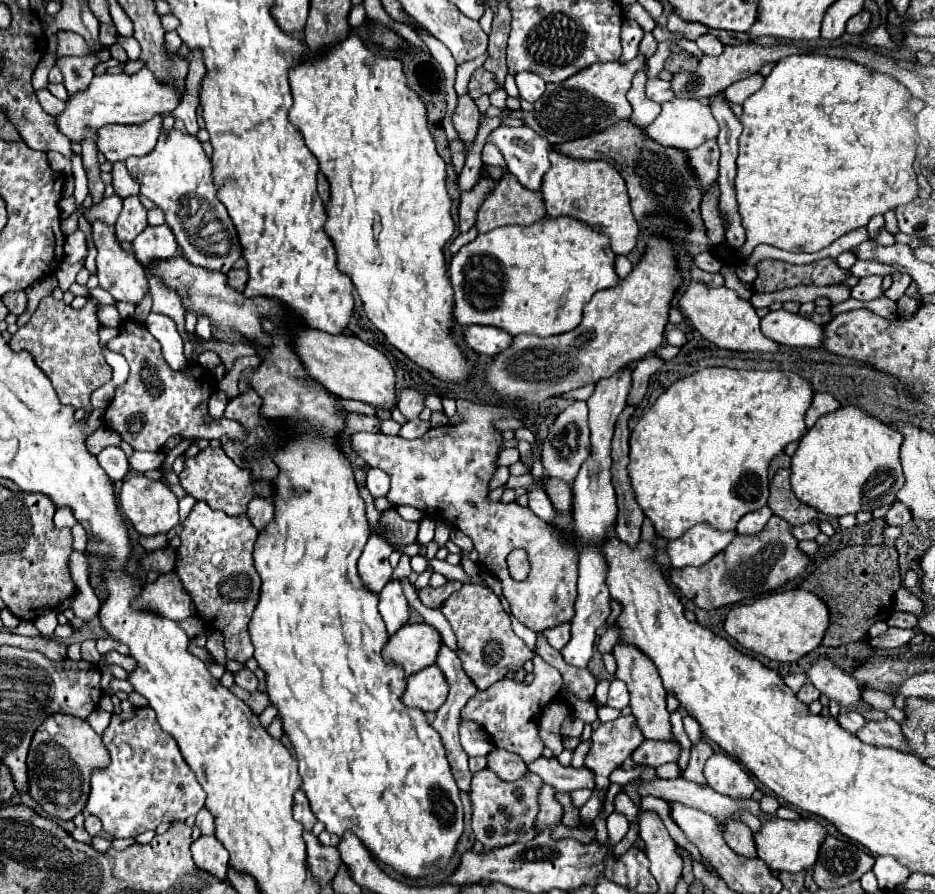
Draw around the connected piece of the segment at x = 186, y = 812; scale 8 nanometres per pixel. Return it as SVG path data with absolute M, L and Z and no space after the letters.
M137 708L131 712L113 714L109 726L103 732L103 744L111 754L111 762L105 768L95 768L91 772L91 792L85 810L103 822L113 838L135 838L147 830L155 830L163 822L187 820L195 816L205 806L205 790L195 778L195 772L183 760L177 742L161 730L153 708Z

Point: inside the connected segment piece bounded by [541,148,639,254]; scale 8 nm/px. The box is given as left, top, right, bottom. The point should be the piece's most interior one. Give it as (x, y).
(592, 190)

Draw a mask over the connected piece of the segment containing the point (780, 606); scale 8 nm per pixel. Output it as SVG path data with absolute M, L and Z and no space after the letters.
M799 588L761 598L749 606L733 606L725 620L725 632L743 648L777 662L795 662L807 652L815 650L821 644L827 626L827 604L819 596Z

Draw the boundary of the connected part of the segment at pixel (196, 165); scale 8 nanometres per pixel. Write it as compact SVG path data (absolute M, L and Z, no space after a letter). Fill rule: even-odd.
M175 128L169 134L161 130L159 142L151 154L127 158L125 164L131 178L141 186L141 194L165 212L165 220L173 230L183 256L195 266L229 272L243 256L243 246L239 244L239 236L227 208L217 198L219 186L213 180L213 162L201 142L195 136L181 134ZM185 204L193 208L193 224L183 224Z

